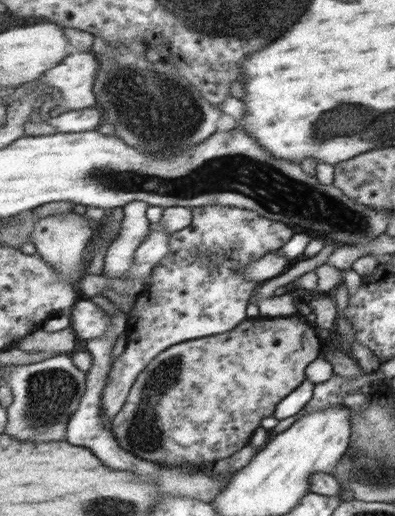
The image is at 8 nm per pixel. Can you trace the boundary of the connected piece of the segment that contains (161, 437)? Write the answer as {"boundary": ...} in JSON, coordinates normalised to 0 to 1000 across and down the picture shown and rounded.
{"boundary":[[[757,607],[699,616],[656,614],[620,620],[615,630],[570,649],[428,674],[354,727],[316,791],[286,812],[306,862],[362,890],[423,901],[509,901],[595,882],[633,860],[646,831],[666,824],[666,812],[696,806],[719,773],[780,736],[777,713],[823,682],[823,663],[805,643],[797,630]]]}

